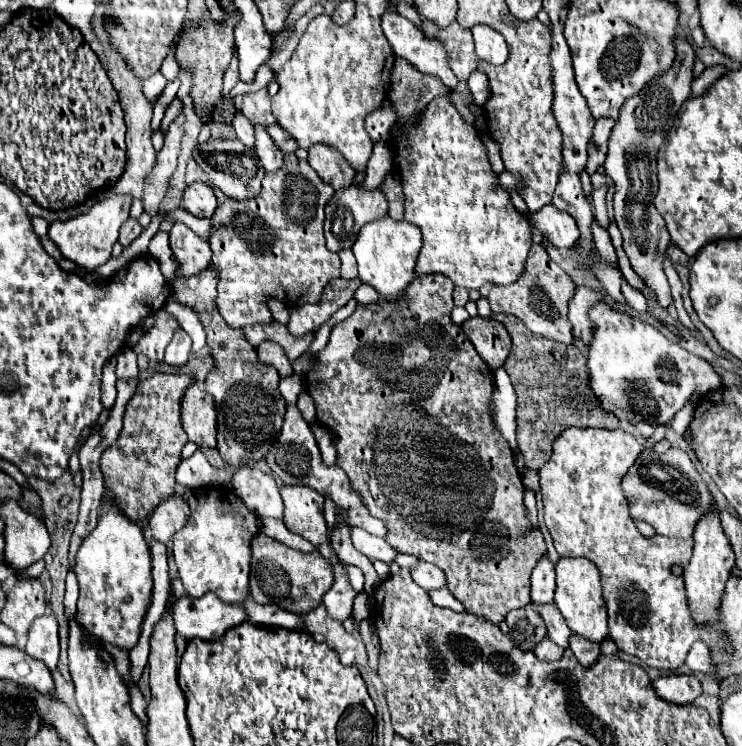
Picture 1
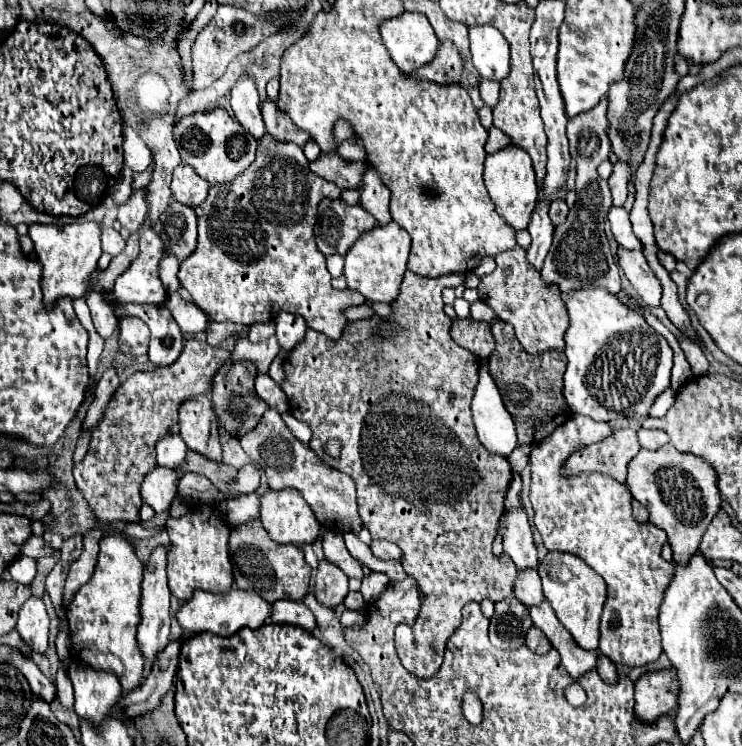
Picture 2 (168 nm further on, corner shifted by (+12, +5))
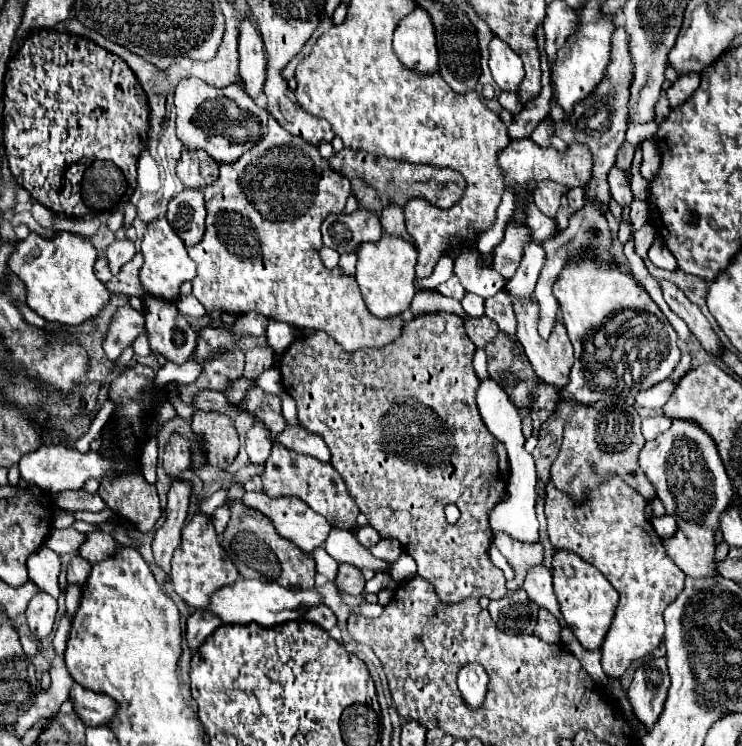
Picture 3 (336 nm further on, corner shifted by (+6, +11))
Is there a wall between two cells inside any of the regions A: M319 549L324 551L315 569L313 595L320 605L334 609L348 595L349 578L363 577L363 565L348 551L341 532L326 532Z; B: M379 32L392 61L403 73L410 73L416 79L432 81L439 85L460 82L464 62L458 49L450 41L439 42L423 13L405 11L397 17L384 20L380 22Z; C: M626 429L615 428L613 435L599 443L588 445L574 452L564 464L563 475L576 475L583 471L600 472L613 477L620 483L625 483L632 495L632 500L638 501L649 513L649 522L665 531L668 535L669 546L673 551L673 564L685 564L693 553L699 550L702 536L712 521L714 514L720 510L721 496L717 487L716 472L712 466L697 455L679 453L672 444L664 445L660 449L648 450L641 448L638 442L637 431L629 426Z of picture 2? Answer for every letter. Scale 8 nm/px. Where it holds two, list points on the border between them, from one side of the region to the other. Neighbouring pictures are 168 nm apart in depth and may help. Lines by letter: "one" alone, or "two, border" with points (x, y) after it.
A: two, border (320, 554), (329, 562), (335, 564), (348, 578)
B: two, border (440, 43), (434, 58), (410, 73)
C: two, border (641, 448), (626, 465), (625, 482)

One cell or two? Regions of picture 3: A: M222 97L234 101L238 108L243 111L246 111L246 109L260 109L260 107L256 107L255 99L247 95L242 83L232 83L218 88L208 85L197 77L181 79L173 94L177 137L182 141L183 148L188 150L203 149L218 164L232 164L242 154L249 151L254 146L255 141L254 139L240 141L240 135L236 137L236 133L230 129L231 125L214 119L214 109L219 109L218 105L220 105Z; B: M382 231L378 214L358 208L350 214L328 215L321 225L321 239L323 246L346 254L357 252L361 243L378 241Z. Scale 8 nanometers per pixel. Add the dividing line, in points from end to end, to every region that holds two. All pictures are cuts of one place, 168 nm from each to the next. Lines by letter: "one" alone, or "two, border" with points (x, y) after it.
A: one
B: one

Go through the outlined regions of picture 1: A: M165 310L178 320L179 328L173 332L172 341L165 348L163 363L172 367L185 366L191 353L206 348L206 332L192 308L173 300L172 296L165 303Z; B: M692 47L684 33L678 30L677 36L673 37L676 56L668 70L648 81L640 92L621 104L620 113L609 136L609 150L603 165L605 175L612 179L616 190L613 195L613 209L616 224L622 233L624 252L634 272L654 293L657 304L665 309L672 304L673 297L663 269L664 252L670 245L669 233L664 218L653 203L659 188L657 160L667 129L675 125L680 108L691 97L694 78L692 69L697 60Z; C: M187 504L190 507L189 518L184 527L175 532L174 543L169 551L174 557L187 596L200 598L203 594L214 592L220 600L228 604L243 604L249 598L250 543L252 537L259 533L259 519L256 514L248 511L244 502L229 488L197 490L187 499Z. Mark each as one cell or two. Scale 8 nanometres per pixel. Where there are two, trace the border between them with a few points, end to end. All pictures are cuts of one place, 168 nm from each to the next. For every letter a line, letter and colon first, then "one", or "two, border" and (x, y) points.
A: two, border (179, 326), (191, 340), (191, 352)
B: one
C: one

